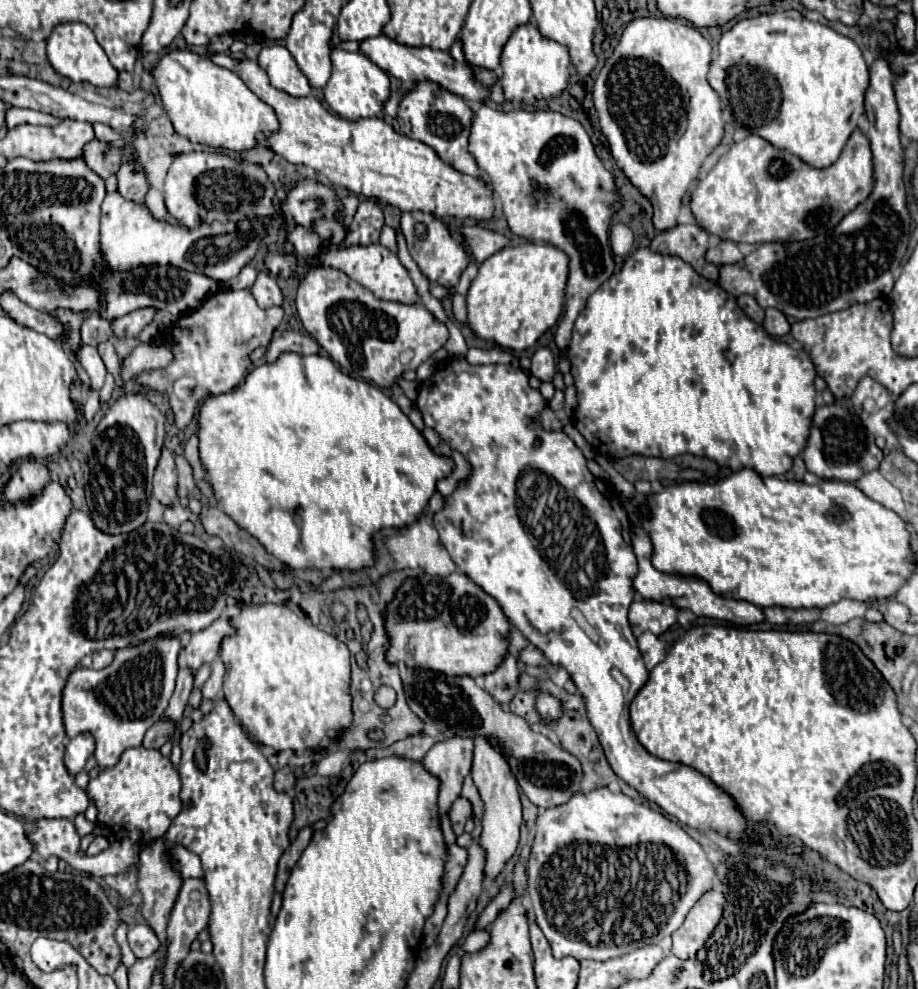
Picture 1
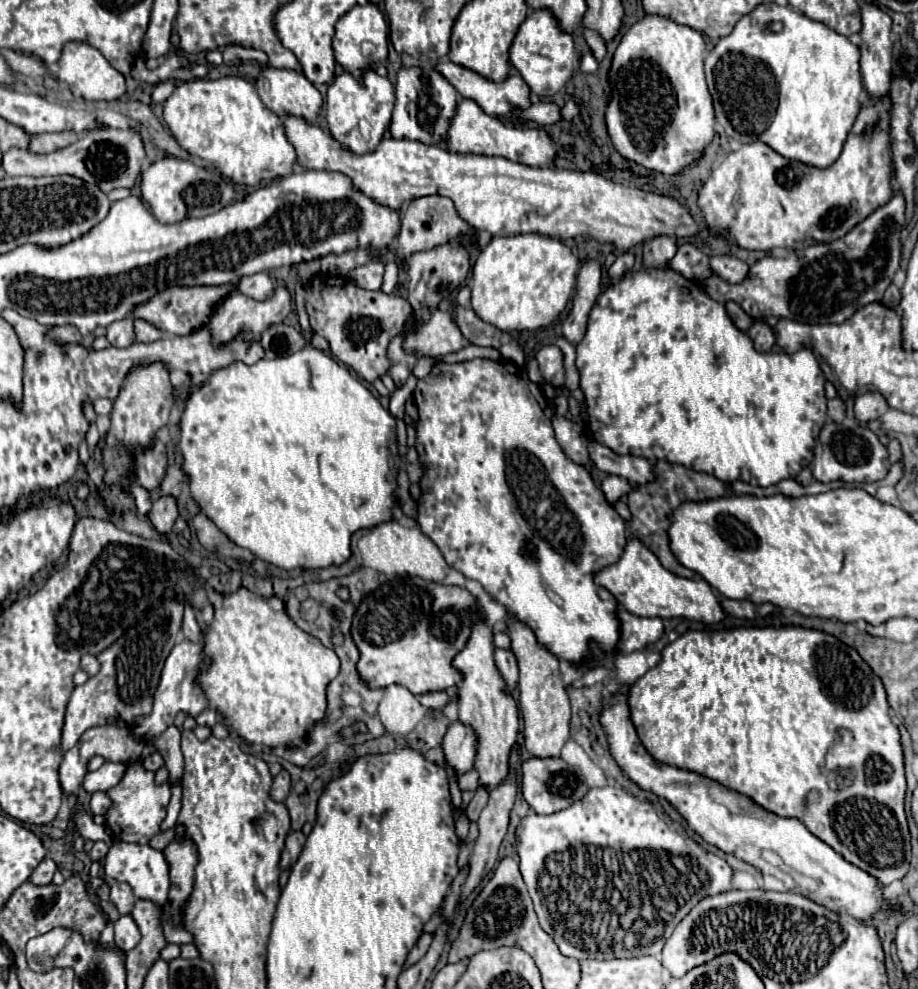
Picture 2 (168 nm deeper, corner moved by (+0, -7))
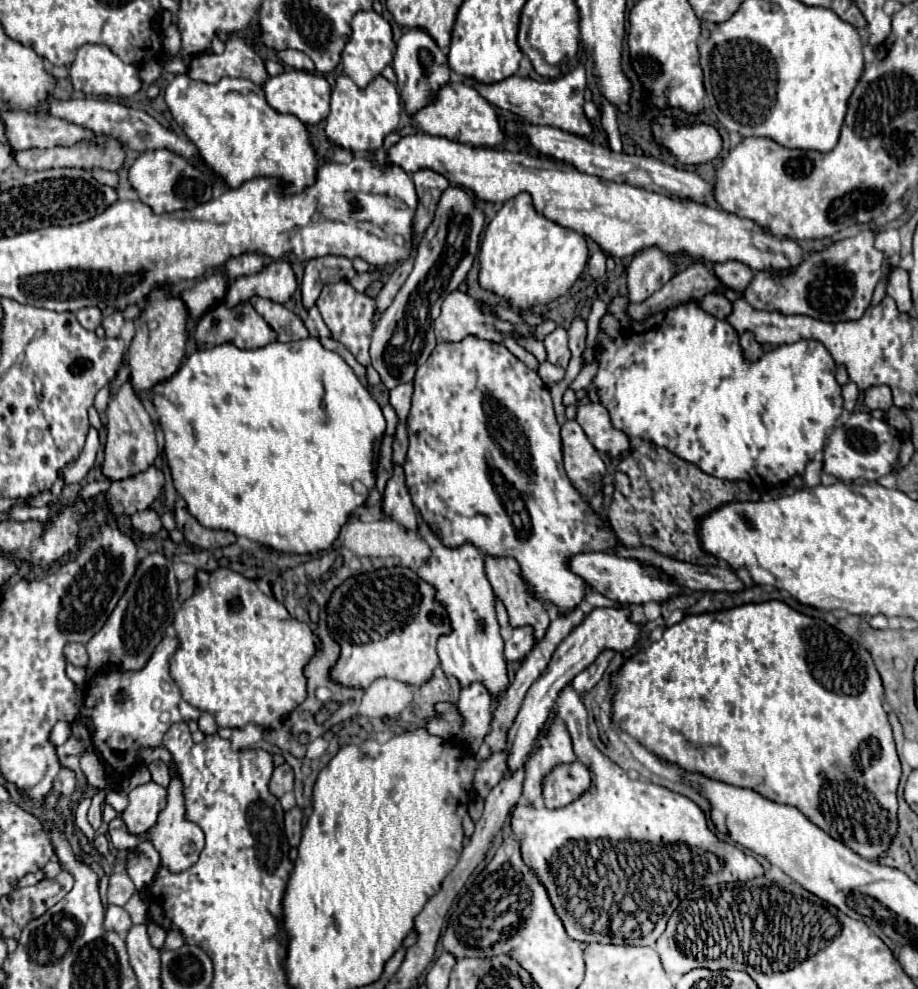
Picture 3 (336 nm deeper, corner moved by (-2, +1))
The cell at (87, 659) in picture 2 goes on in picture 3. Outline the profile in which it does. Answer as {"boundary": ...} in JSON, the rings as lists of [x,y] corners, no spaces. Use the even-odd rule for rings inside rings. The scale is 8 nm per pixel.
{"boundary":[[[77,642],[65,644],[65,658],[67,658],[67,662],[71,662],[73,666],[87,666],[87,662],[89,662],[85,646],[83,646],[83,644],[77,644]]]}

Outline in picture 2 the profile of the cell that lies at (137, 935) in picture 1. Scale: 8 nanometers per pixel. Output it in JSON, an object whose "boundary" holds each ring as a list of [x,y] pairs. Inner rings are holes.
{"boundary":[[[121,916],[115,922],[115,944],[123,952],[129,952],[139,944],[139,928],[135,926],[131,916]]]}

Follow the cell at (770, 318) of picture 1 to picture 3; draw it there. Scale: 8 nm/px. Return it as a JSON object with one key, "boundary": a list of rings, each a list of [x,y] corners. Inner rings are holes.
{"boundary":[[[745,332],[745,334],[741,336],[741,348],[743,348],[743,354],[745,354],[745,358],[747,358],[749,362],[759,360],[761,354],[763,354],[761,344],[757,344],[755,338],[753,338],[753,334],[749,334],[749,332]]]}

